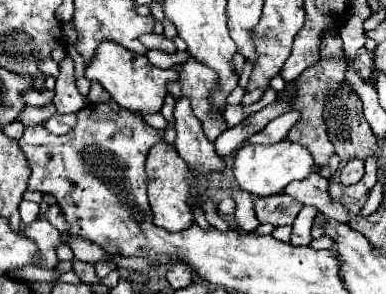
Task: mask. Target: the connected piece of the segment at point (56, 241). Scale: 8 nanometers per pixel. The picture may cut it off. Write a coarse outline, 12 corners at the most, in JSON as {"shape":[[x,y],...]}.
{"shape":[[36,219],[24,233],[36,241],[40,265],[52,269],[58,263],[54,249],[60,231],[48,221]]}

